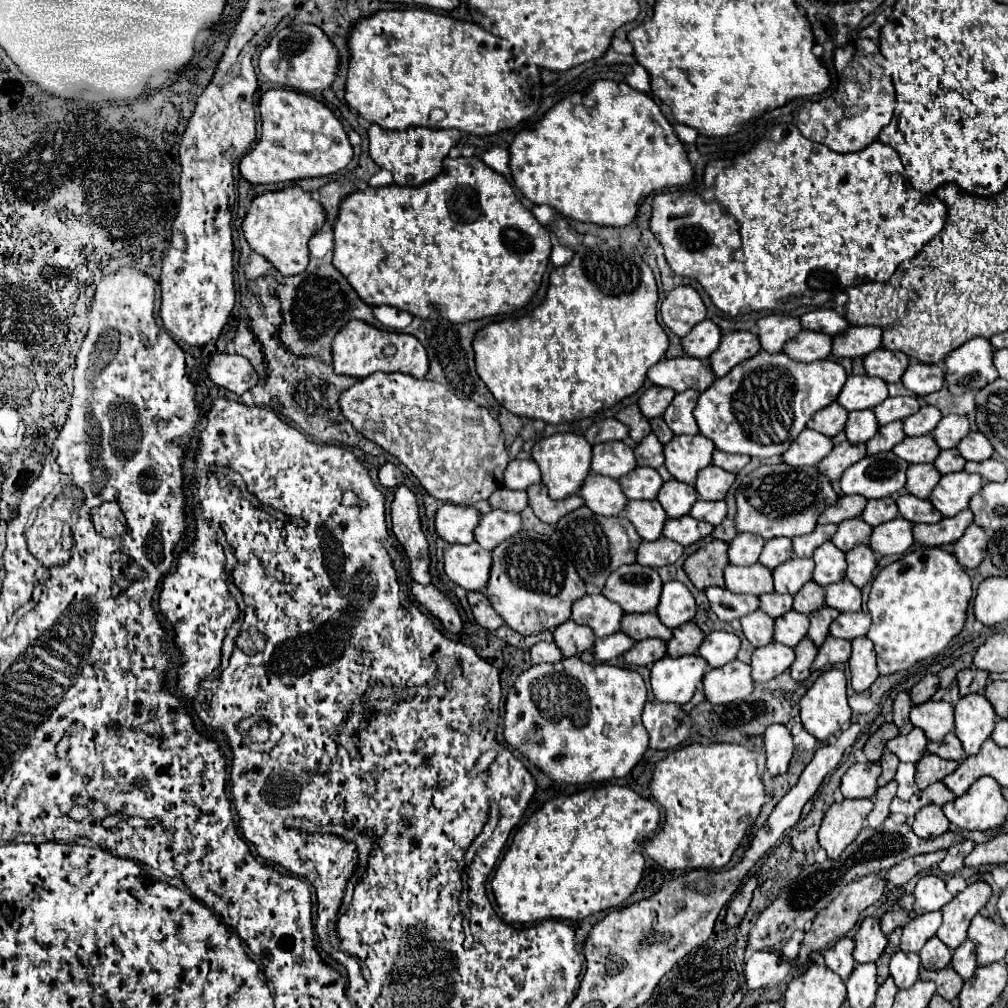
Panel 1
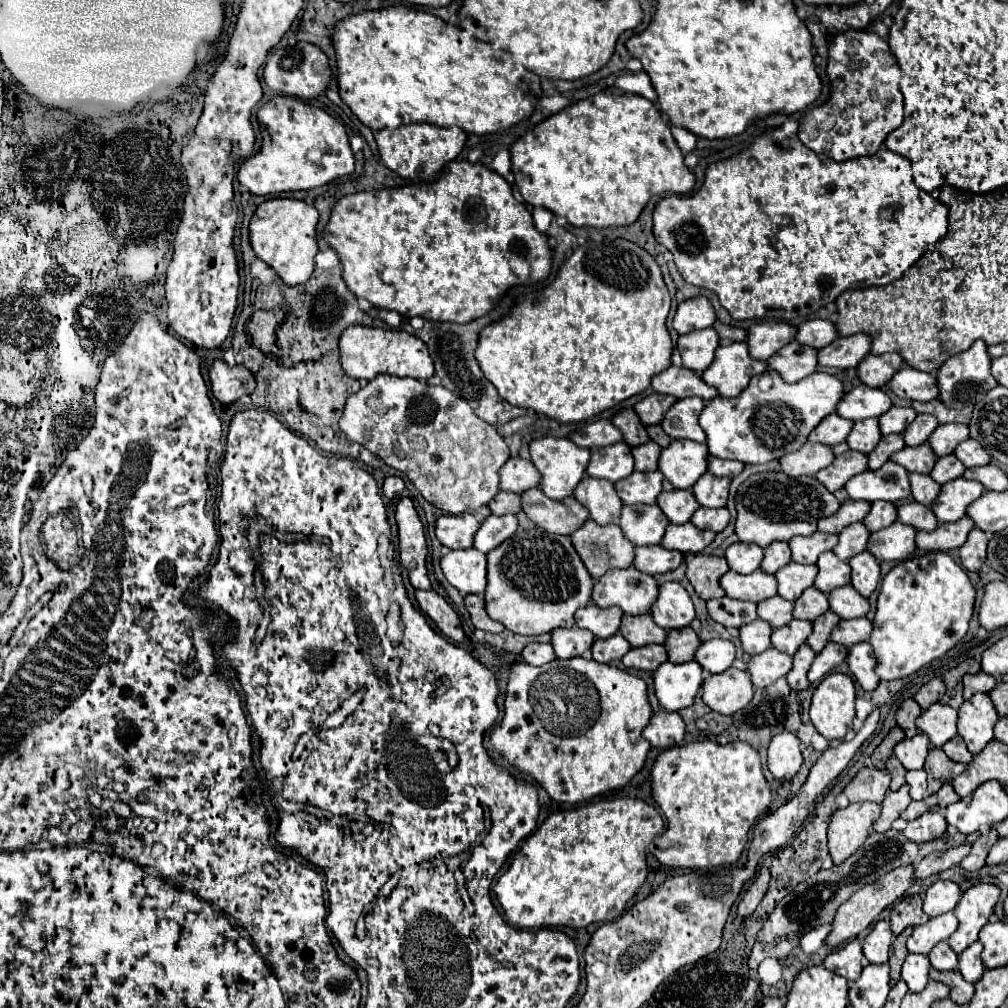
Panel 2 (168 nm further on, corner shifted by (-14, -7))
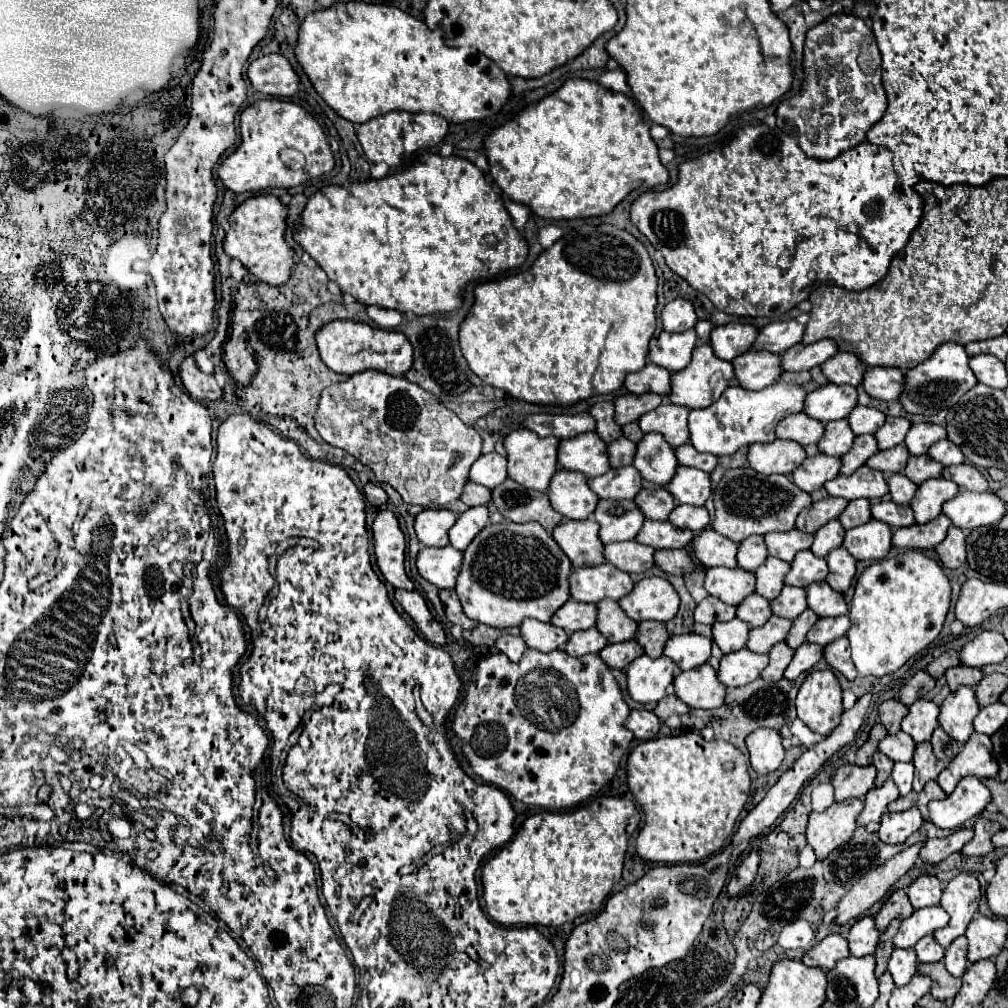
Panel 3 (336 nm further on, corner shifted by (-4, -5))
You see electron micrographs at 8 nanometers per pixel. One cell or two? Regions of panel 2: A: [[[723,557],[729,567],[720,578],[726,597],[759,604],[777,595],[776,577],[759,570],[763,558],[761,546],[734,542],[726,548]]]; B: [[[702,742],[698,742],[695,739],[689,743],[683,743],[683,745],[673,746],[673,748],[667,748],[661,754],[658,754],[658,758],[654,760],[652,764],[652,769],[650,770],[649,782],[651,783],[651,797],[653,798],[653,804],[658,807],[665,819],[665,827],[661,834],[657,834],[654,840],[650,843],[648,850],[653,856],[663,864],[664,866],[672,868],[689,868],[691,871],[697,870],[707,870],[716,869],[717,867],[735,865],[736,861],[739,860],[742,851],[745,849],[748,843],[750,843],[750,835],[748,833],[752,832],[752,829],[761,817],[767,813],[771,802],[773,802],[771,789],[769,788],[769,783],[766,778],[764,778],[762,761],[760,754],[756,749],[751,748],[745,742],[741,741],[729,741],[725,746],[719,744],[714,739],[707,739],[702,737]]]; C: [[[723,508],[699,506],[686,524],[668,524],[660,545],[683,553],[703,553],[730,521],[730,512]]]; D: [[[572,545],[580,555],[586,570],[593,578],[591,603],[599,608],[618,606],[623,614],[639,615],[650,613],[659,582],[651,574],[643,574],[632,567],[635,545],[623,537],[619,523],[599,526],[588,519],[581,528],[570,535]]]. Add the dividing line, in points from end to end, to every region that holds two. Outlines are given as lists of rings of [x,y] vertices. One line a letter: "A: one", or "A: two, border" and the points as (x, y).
A: two, border (729, 569), (740, 573), (747, 573), (758, 569)
B: one
C: two, border (689, 522), (700, 529), (709, 529), (715, 533)
D: two, border (631, 566), (608, 569), (593, 579)

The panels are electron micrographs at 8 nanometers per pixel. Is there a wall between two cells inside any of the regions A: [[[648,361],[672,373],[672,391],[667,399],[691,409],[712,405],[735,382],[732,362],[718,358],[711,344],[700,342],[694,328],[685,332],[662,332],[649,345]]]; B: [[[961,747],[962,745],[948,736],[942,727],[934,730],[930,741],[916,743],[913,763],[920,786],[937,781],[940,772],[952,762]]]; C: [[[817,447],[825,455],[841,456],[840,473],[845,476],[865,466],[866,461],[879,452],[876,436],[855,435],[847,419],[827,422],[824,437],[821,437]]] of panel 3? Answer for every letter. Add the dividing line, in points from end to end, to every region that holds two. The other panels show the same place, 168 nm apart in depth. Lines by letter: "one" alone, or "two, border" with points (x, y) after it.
A: two, border (700, 343), (693, 349), (691, 359), (687, 365), (672, 373)
B: two, border (930, 741), (933, 753), (946, 765)
C: two, border (856, 435), (852, 440), (851, 447), (841, 456)

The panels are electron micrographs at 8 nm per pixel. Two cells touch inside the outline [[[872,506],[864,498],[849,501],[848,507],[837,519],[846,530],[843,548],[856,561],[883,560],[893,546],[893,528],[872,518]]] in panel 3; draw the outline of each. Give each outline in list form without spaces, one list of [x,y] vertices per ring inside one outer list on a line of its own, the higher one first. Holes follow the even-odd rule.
[[[864,498],[849,501],[848,507],[845,508],[837,520],[844,526],[845,530],[864,525],[873,520],[872,506],[873,504],[870,504],[869,500]]]
[[[879,520],[846,530],[843,548],[846,548],[856,561],[879,561],[886,558],[892,548],[893,528]]]

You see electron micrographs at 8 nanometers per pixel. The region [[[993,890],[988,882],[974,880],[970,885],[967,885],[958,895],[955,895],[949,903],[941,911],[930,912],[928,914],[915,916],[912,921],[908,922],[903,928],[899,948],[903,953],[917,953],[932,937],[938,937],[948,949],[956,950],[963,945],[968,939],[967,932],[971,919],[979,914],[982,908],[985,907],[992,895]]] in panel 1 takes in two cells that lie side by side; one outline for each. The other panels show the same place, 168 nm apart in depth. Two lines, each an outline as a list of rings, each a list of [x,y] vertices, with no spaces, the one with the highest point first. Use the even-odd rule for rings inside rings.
[[[974,880],[958,895],[955,895],[941,909],[943,923],[936,932],[948,949],[956,950],[968,939],[967,932],[971,919],[979,914],[992,895],[993,890],[988,882]]]
[[[941,911],[915,916],[903,928],[899,948],[903,953],[917,953],[932,937],[935,937],[943,923]]]

